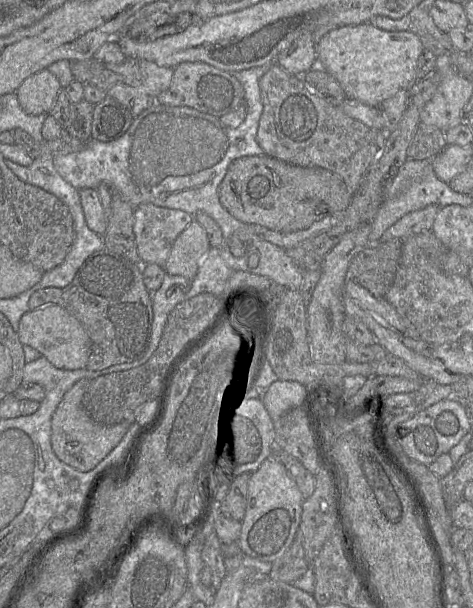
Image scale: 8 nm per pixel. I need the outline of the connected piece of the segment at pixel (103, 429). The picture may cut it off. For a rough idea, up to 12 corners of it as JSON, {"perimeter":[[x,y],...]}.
{"perimeter":[[78,380],[51,421],[51,446],[65,464],[94,469],[132,424],[102,425]]}

